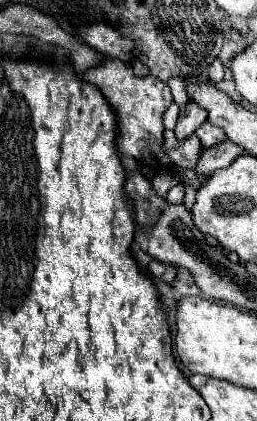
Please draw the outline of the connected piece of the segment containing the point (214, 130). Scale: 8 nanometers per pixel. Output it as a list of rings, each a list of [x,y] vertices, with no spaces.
[[[209,122],[201,124],[201,126],[199,126],[199,130],[197,130],[195,134],[197,134],[197,138],[201,140],[201,146],[203,146],[203,148],[217,146],[219,142],[223,142],[223,140],[225,140],[223,130],[221,130],[221,128],[217,128],[217,126],[211,126]]]

